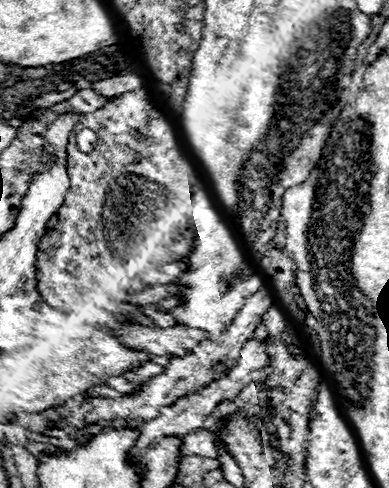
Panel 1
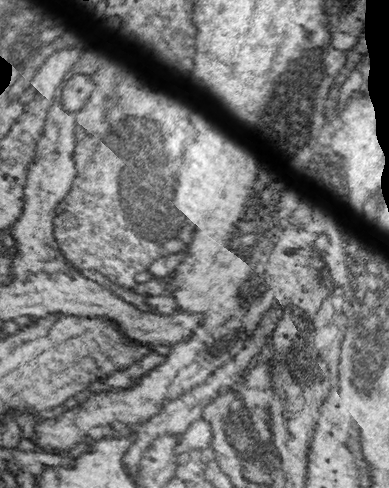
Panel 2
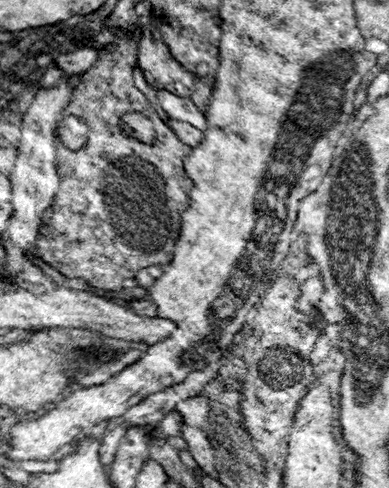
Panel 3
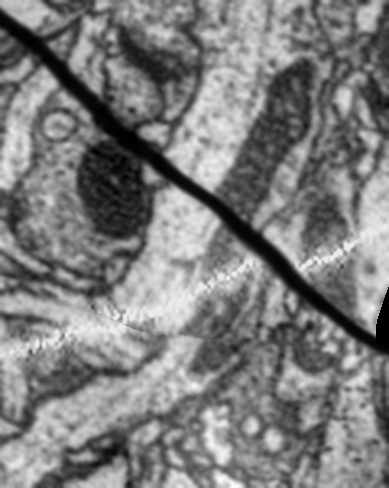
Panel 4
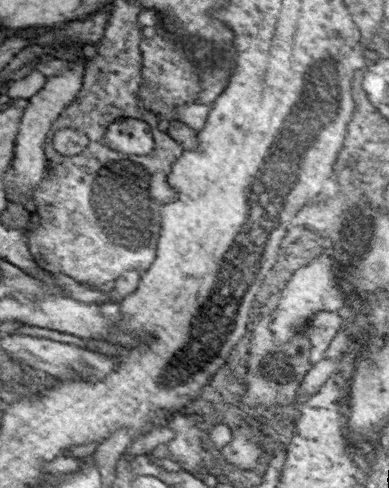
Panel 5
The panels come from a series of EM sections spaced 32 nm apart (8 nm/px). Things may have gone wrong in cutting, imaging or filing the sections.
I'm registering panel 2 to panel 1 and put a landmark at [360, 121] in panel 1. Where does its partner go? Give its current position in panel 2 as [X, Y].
[336, 156]

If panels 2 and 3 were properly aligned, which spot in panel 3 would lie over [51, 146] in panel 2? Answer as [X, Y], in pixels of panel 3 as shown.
[33, 153]

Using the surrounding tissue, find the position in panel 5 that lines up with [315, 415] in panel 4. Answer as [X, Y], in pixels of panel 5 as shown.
[280, 432]

